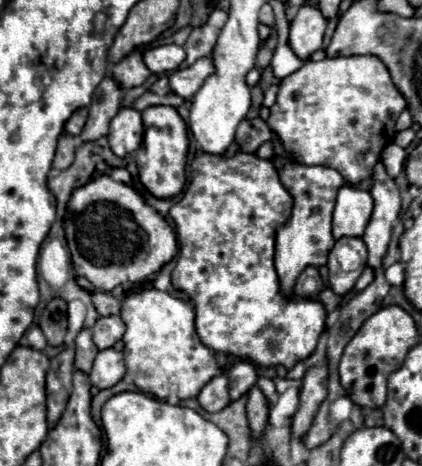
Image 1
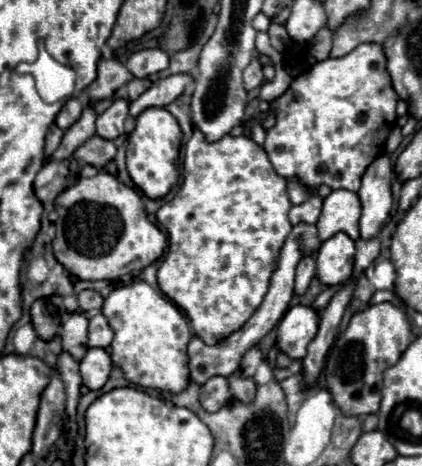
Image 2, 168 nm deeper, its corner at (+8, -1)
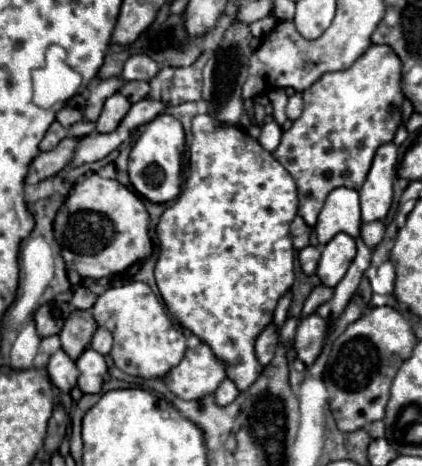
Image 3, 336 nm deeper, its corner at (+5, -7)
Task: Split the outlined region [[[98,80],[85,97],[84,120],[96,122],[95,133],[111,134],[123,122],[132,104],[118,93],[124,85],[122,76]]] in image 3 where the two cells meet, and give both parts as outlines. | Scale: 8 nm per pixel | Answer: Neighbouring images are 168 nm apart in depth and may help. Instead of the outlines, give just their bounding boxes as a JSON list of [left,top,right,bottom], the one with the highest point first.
[[84,77,124,122],[95,93,132,134]]

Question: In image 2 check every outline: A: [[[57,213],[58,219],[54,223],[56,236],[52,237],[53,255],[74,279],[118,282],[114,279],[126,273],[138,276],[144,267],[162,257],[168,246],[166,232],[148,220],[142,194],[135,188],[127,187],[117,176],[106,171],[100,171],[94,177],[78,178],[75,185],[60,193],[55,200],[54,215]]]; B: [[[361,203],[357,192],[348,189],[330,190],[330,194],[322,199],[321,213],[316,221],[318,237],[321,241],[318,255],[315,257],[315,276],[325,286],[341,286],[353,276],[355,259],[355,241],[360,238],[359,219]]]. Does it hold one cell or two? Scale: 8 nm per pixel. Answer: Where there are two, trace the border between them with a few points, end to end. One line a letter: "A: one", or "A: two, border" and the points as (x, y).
A: one
B: two, border (321, 242), (336, 232), (341, 231), (345, 232), (354, 242)

